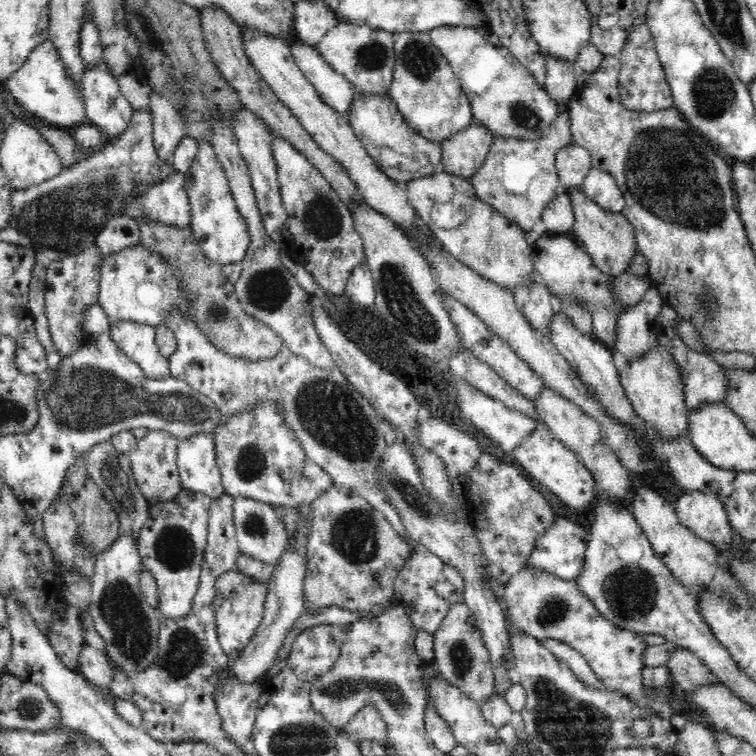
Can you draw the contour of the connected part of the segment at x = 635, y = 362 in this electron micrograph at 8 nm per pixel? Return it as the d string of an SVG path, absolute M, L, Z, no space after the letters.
M652 347L644 356L629 360L628 367L619 373L619 379L634 411L649 427L665 437L677 437L688 429L689 412L685 406L682 373L668 349Z

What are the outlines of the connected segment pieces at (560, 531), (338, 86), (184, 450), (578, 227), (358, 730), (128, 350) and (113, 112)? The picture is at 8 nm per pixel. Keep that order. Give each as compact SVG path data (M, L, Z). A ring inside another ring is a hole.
M554 518L551 527L546 528L542 536L534 542L533 551L528 555L525 568L537 568L549 572L562 580L575 579L585 564L586 544L588 544L588 532L582 526L572 524L564 518Z
M298 42L290 48L296 65L314 85L322 102L331 106L339 115L347 116L357 95L351 82L324 61L316 46Z
M200 431L190 438L180 439L177 469L182 489L202 492L211 499L220 498L225 493L212 435Z
M581 188L568 189L567 193L570 195L575 214L575 223L570 235L585 247L594 267L600 272L610 278L626 274L626 270L630 268L628 264L637 254L634 227L621 212L607 211L588 199Z
M366 705L357 715L341 729L352 740L360 744L360 740L379 742L383 747L389 740L387 726L374 705Z
M118 321L111 328L111 338L118 348L145 374L154 380L171 376L169 359L163 358L156 344L156 327L133 321Z
M102 61L95 65L85 64L81 85L86 107L86 121L96 125L104 136L120 136L130 124L135 110L130 101L122 94L118 79L112 74L106 62Z

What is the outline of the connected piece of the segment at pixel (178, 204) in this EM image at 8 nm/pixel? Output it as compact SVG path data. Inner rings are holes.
M174 173L159 179L146 192L127 201L124 212L136 222L142 219L156 220L185 229L191 221L191 206L184 173Z

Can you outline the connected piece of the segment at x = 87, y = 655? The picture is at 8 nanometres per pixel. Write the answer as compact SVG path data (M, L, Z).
M84 644L78 658L78 668L79 674L95 688L111 688L116 667L105 651Z

